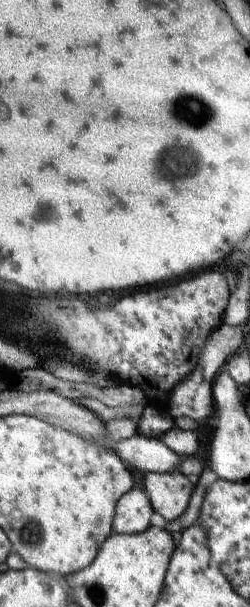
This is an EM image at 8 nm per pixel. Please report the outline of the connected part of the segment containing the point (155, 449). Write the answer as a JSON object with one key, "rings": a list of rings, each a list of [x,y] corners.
{"rings":[[[139,434],[113,445],[113,451],[143,476],[146,473],[177,473],[183,457],[171,451],[162,441]]]}

